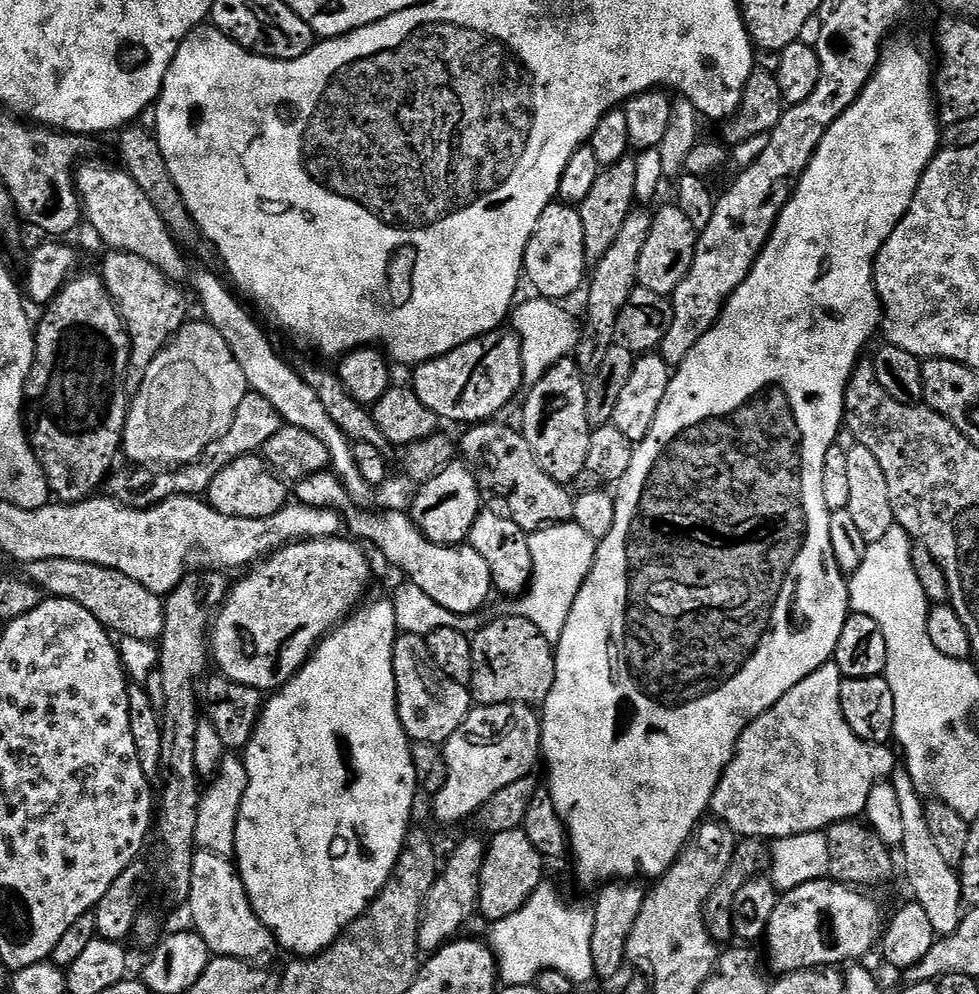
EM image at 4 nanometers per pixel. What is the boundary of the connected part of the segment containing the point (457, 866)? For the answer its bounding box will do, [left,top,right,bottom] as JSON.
[416,836,485,954]

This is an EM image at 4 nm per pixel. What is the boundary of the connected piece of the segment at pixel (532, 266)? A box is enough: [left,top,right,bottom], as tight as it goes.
[523,202,586,302]

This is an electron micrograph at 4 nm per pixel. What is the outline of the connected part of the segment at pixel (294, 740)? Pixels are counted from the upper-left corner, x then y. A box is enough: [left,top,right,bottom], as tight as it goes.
[236,599,418,958]

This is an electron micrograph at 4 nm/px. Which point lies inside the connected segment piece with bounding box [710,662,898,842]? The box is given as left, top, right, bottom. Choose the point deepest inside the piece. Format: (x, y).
(799, 768)

